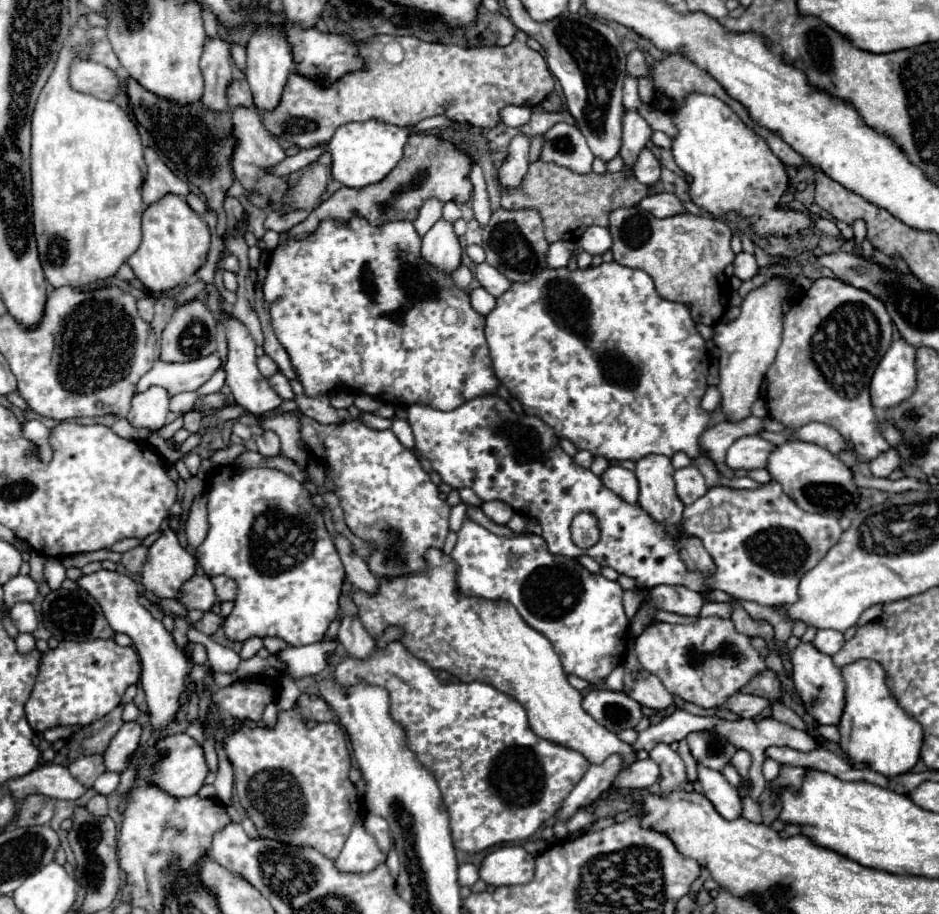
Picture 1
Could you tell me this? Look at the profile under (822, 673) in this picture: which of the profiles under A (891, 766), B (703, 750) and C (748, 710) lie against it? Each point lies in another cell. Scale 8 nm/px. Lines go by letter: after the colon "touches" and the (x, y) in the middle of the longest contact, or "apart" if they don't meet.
A: touches (844, 696)
B: apart
C: apart

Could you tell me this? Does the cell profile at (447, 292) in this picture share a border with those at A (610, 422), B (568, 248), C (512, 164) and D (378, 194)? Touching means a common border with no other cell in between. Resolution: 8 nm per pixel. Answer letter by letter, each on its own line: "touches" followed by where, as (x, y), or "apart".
A: touches (489, 351)
B: apart
C: apart
D: touches (346, 222)

